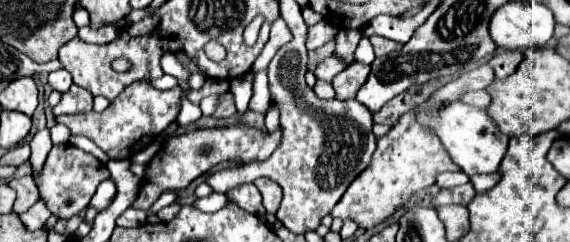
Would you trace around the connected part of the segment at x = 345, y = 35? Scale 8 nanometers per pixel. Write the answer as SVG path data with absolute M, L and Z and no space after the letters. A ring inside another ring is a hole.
M339 30L337 38L335 38L335 56L339 56L347 66L355 62L355 48L361 40L361 30Z

